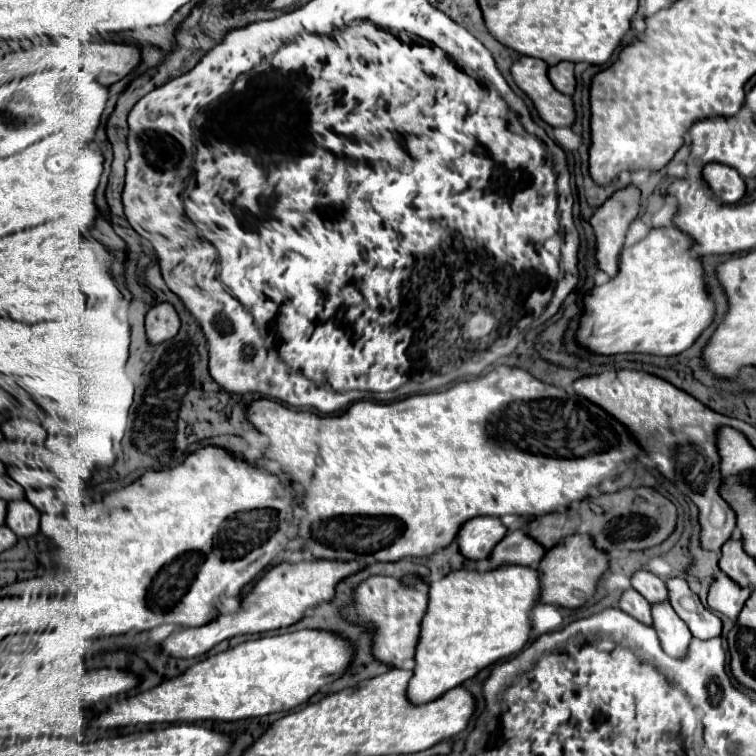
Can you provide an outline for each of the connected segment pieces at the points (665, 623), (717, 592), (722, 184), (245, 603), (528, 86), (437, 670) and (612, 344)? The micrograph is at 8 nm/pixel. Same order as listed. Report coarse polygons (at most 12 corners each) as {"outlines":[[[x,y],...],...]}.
{"outlines":[[[669,600],[651,604],[663,650],[685,656],[693,636]],[[721,574],[711,586],[711,610],[737,620],[751,590]],[[707,164],[703,178],[723,204],[745,196],[745,182],[725,164]],[[355,562],[277,564],[237,612],[181,628],[159,644],[195,658],[239,634],[291,626],[331,600]],[[521,56],[515,84],[549,126],[571,126],[573,102],[547,78],[547,64]],[[535,568],[429,582],[407,684],[425,704],[529,642]],[[675,226],[623,248],[575,342],[675,356],[713,320]]]}

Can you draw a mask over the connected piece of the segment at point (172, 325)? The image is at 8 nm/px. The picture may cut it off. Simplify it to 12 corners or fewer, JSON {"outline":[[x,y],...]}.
{"outline":[[167,302],[153,304],[145,314],[151,344],[171,340],[179,316]]}

